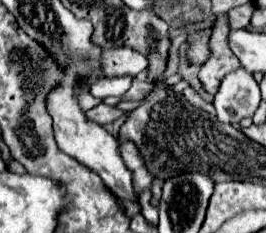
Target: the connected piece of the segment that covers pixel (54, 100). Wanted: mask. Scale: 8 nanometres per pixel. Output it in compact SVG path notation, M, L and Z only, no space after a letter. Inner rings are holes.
M65 79L61 85L57 85L47 96L46 103L47 110L53 119L53 133L55 133L55 141L57 141L59 149L63 153L71 155L73 159L77 159L79 163L83 163L85 167L89 167L91 171L95 171L105 181L105 185L119 197L135 199L133 185L131 185L131 171L125 167L125 163L121 159L117 139L113 135L109 135L101 125L97 125L85 117L85 113L81 111L79 103L73 95L73 81Z

